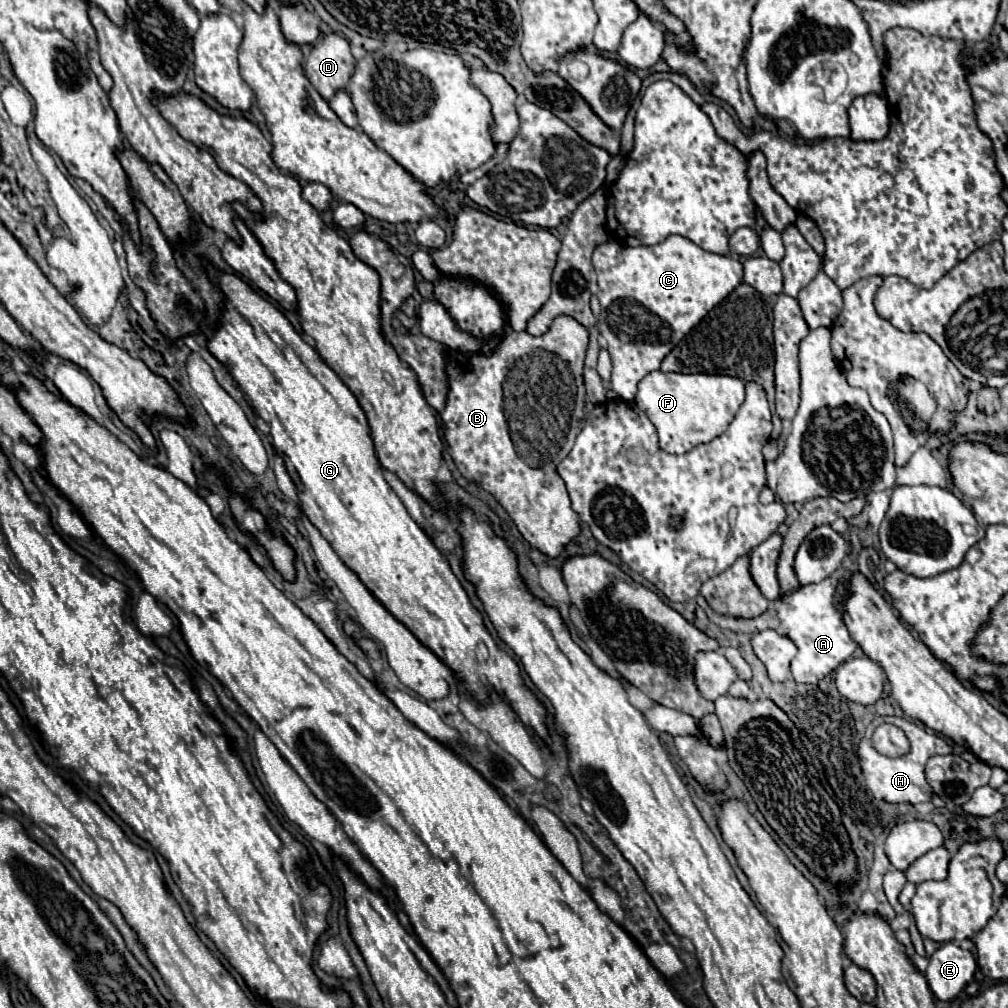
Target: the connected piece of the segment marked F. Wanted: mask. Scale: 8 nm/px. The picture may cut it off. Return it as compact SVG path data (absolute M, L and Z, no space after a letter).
M649 372L637 386L635 404L645 410L659 432L659 444L665 452L685 454L689 448L717 438L745 400L745 384L739 378L723 374L677 374Z

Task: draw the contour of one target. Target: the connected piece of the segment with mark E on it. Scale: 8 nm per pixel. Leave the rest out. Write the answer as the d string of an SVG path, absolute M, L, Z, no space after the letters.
M947 942L941 944L929 958L925 978L939 1000L951 1000L973 980L975 968L977 964L969 950Z

